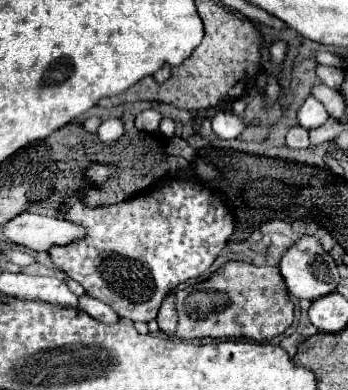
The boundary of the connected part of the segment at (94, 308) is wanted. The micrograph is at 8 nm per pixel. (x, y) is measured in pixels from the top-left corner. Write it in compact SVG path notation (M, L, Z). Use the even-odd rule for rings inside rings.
M83 294L79 298L79 310L87 312L91 318L95 318L99 322L105 322L105 324L115 324L119 320L119 316L113 312L111 306L107 306L105 302L101 302L97 298L91 298L87 294Z

